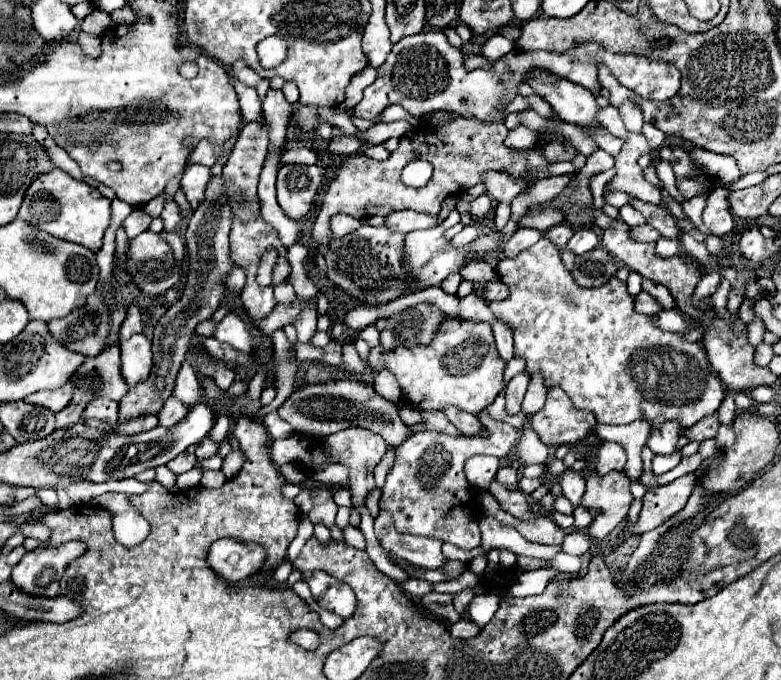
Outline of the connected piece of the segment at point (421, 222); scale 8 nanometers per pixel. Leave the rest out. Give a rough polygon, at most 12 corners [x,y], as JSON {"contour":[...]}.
{"contour":[[416,210],[386,216],[390,230],[406,232],[434,228],[436,216]]}

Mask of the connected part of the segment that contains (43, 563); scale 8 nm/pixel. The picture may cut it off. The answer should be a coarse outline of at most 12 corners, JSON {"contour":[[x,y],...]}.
{"contour":[[82,542],[40,544],[14,566],[10,582],[56,598],[66,564]]}

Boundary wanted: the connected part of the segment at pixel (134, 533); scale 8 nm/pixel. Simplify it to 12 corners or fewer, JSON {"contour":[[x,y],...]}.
{"contour":[[102,494],[92,504],[112,514],[118,544],[132,548],[150,534],[128,494]]}

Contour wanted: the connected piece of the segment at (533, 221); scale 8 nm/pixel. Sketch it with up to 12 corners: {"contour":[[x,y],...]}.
{"contour":[[552,208],[530,212],[518,224],[546,232],[564,222],[562,212]]}

